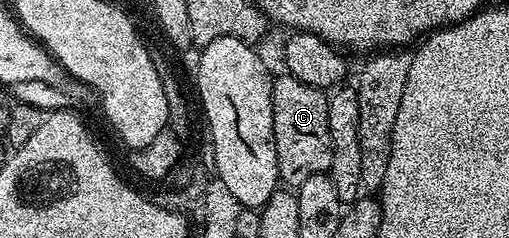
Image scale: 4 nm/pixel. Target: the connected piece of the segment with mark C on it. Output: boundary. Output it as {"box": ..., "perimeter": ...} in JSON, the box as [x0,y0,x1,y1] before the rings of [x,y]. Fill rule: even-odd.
{"box":[272,75,332,187],"perimeter":[[[287,75],[278,76],[272,83],[272,126],[274,147],[278,159],[280,180],[285,186],[299,187],[310,175],[328,173],[332,168],[330,119],[328,118],[329,94],[315,89]]]}

